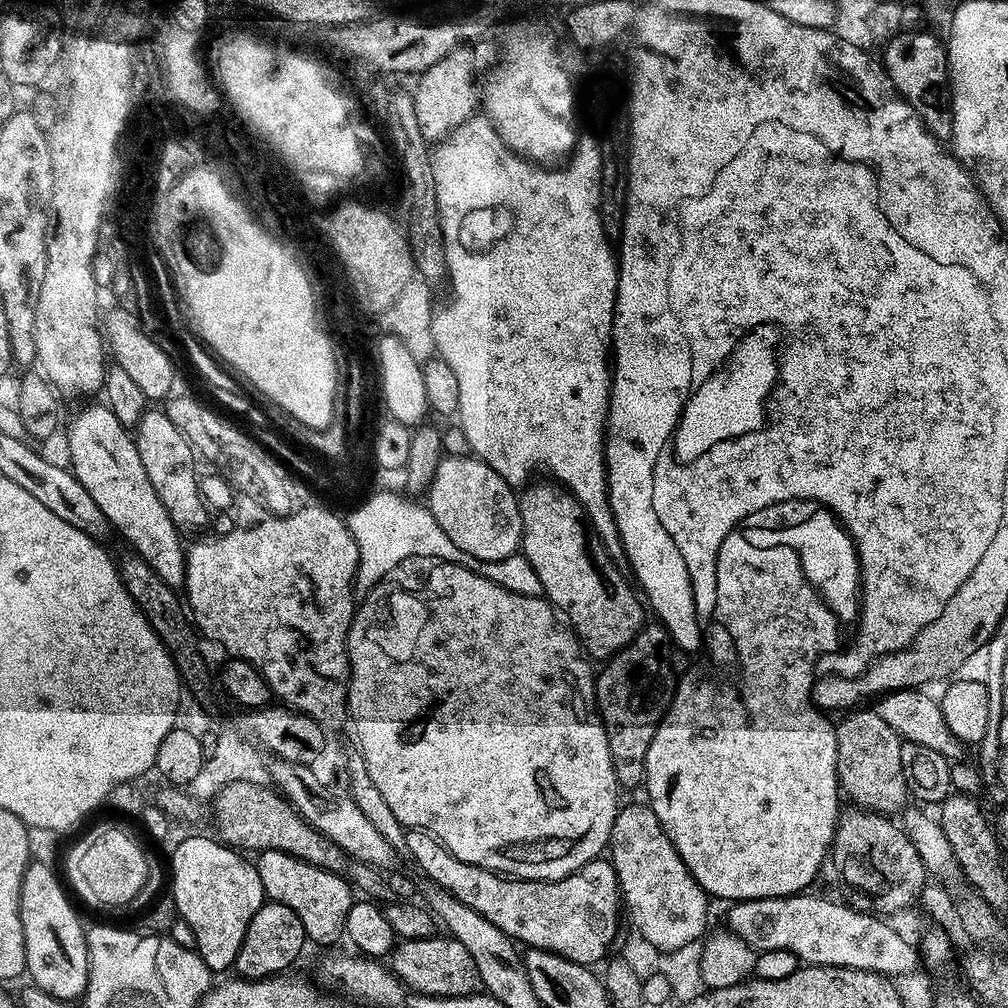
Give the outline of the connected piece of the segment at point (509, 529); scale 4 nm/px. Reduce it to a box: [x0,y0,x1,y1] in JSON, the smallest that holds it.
[426,455,522,562]

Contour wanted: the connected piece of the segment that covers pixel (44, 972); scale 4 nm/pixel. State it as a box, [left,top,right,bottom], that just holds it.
[20,862,88,1002]

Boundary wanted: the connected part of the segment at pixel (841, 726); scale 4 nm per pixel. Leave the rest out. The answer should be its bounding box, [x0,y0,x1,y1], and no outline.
[836,708,910,814]

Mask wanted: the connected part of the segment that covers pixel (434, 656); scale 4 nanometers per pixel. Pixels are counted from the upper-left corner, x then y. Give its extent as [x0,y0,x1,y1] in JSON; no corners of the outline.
[348,554,618,880]

